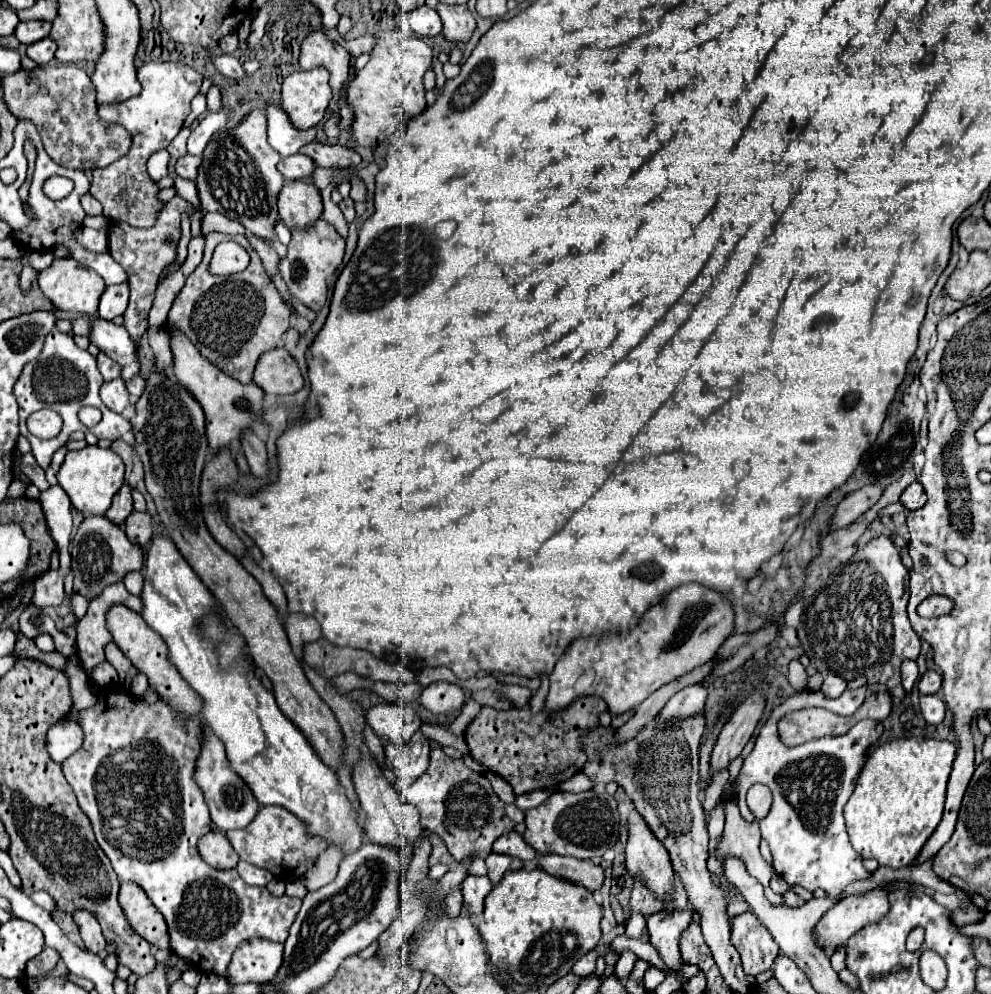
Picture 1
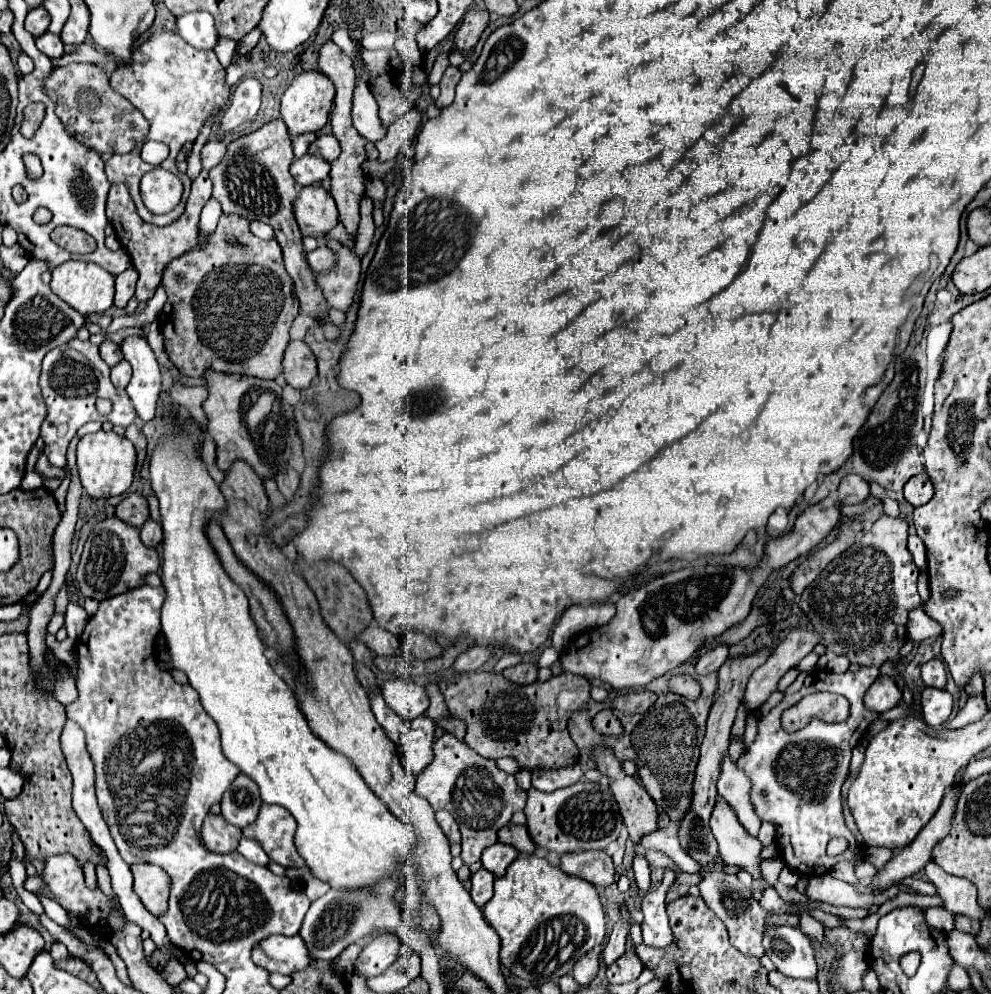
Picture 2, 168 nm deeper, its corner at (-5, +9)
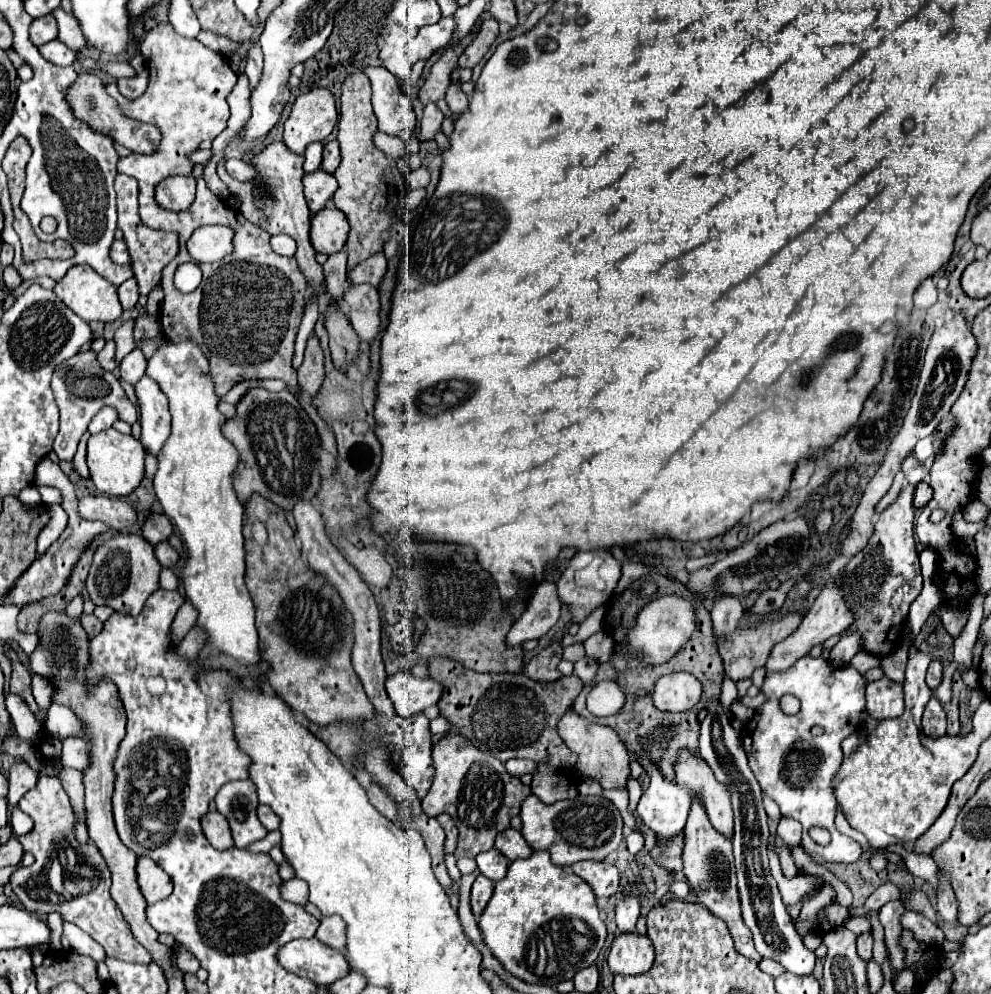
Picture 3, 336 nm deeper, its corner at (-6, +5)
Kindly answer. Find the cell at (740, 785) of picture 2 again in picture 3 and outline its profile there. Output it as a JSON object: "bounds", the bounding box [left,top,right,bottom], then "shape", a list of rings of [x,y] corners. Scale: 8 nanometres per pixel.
{"bounds":[698,701,816,975],"shape":[[[718,701],[710,703],[708,707],[708,717],[702,721],[702,731],[700,731],[700,741],[698,741],[698,751],[702,759],[710,765],[714,771],[714,777],[718,783],[726,785],[730,789],[730,799],[732,799],[732,809],[734,809],[734,859],[736,859],[736,873],[738,873],[738,891],[740,891],[740,901],[742,901],[742,915],[744,923],[750,927],[754,935],[754,945],[756,951],[762,957],[778,961],[788,973],[794,975],[810,975],[816,963],[814,951],[810,951],[802,937],[794,929],[794,921],[788,915],[782,899],[778,885],[774,877],[770,875],[768,867],[768,855],[766,855],[766,845],[768,845],[768,817],[764,811],[762,803],[762,791],[760,785],[748,767],[746,753],[742,749],[742,739],[740,733],[732,729],[722,705]]]}

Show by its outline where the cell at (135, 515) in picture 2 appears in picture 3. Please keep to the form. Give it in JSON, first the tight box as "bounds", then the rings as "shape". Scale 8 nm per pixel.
{"bounds":[142,513,172,545],"shape":[[[150,513],[142,525],[142,537],[152,545],[168,539],[170,533],[172,533],[172,523],[164,513]]]}

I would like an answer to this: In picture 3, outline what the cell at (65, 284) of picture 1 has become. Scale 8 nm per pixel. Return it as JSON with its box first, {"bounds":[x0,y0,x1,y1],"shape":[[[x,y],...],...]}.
{"bounds":[54,265,122,321],"shape":[[[74,265],[68,269],[66,277],[62,277],[60,283],[56,283],[54,293],[58,295],[58,299],[64,301],[64,305],[68,305],[80,319],[84,321],[114,321],[122,315],[122,307],[118,303],[118,293],[116,287],[110,285],[110,281],[106,281],[104,277],[100,277],[98,273],[94,273],[94,269],[90,269],[88,265]]]}

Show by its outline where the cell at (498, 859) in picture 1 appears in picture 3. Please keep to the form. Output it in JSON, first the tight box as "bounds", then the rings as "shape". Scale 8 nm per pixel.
{"bounds":[476,849,510,881],"shape":[[[490,849],[490,851],[480,853],[476,857],[476,863],[478,863],[478,869],[482,875],[490,877],[492,881],[500,881],[506,877],[510,861],[498,849]]]}

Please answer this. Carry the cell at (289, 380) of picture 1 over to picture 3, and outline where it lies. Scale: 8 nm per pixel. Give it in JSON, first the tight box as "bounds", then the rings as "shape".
{"bounds":[298,337,324,395],"shape":[[[316,337],[308,339],[304,363],[298,369],[298,385],[304,393],[316,395],[324,381],[324,355]]]}

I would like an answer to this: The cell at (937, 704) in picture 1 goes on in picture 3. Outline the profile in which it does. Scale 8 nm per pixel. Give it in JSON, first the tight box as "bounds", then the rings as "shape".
{"bounds":[922,697,946,737],"shape":[[[932,697],[924,709],[922,727],[924,727],[924,733],[930,737],[946,735],[946,711],[936,697]]]}

